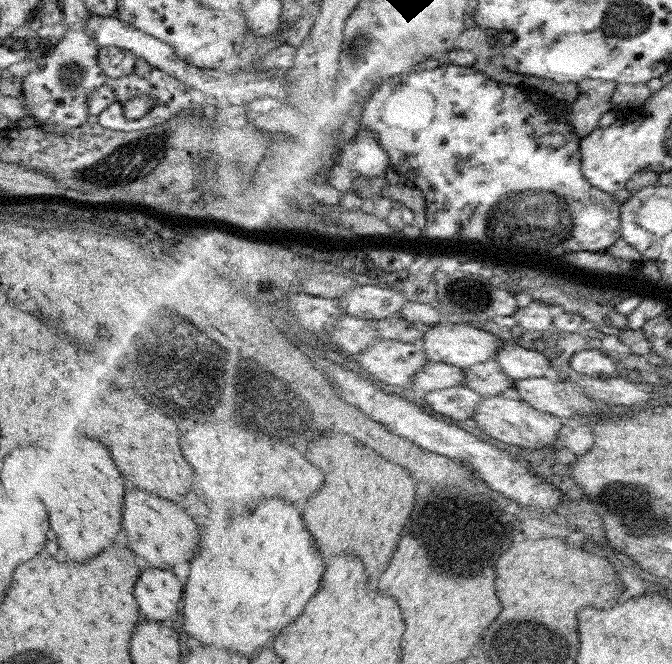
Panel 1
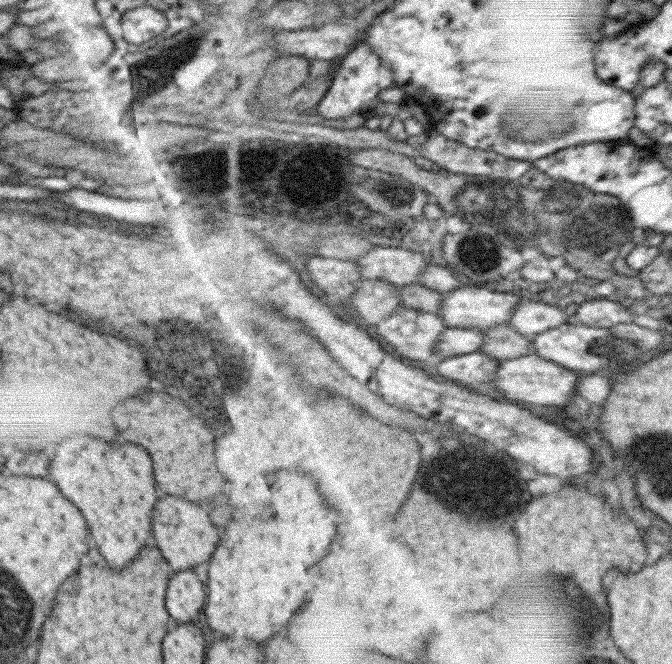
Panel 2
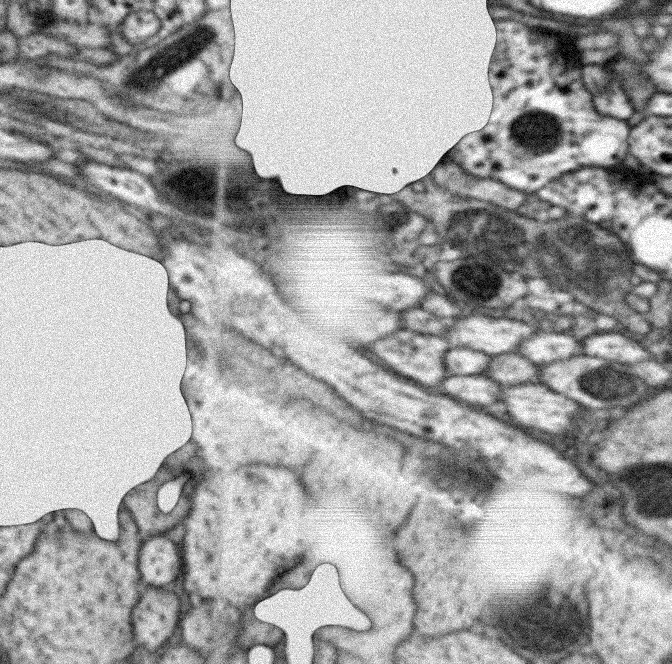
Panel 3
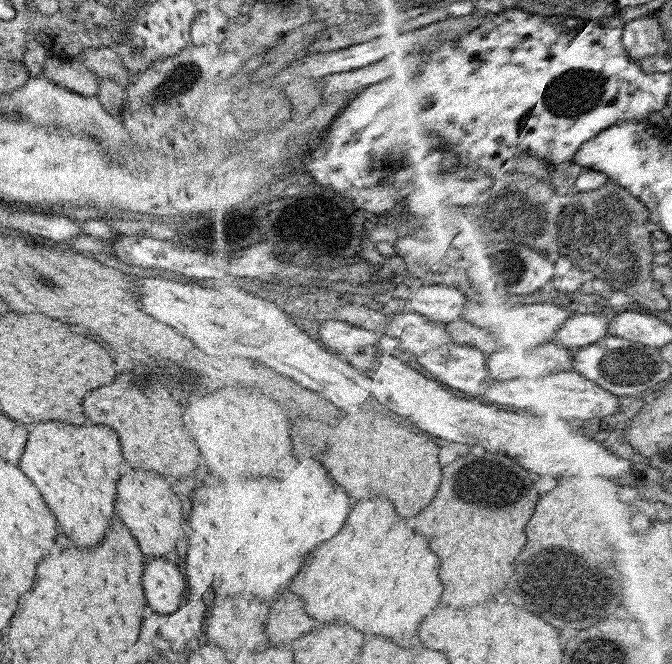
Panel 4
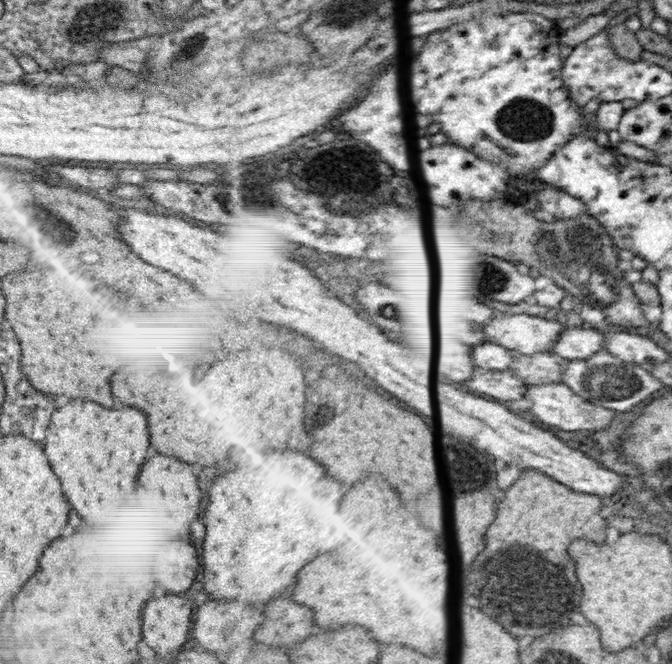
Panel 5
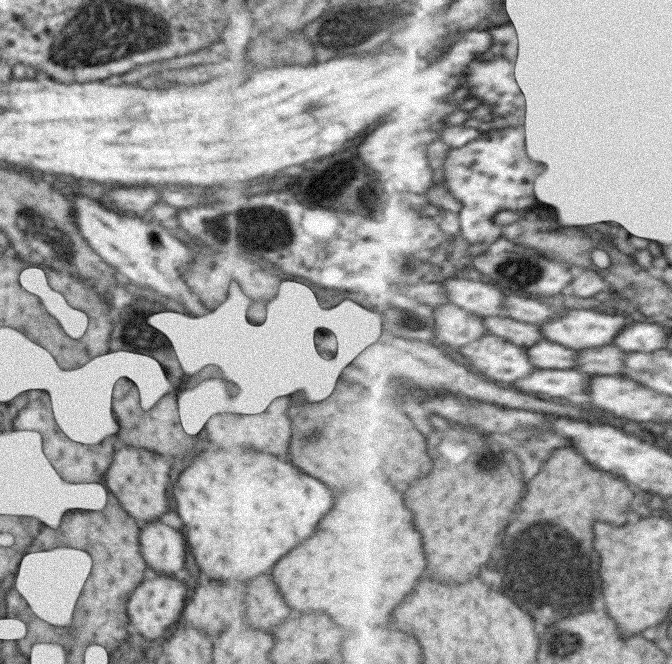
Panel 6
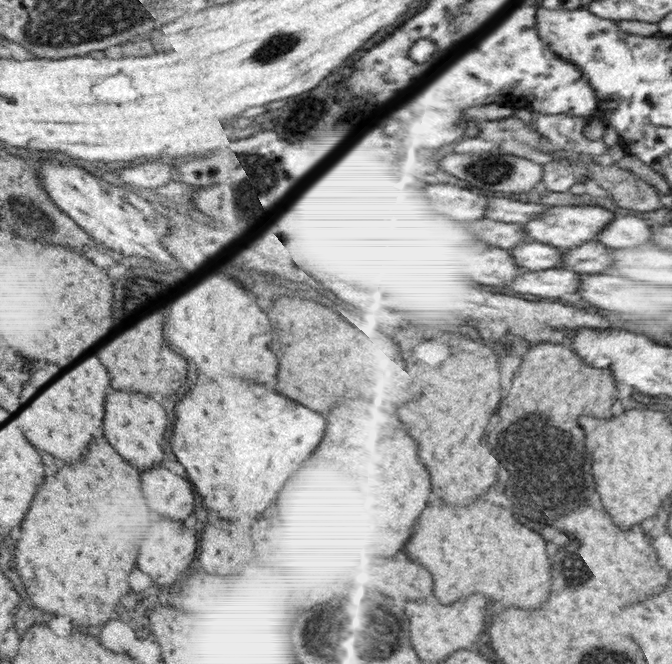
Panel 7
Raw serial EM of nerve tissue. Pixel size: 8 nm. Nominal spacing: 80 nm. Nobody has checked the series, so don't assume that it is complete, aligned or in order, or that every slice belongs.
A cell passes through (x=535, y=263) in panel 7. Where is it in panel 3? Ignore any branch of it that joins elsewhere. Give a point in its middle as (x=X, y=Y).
(x=464, y=361)

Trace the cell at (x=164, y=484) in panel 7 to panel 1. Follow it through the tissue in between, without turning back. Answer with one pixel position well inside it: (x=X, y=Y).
(x=158, y=594)

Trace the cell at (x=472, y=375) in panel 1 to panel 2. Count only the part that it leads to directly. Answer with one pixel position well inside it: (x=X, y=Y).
(x=505, y=342)

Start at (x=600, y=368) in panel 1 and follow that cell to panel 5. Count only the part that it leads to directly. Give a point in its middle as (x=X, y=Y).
(x=638, y=350)

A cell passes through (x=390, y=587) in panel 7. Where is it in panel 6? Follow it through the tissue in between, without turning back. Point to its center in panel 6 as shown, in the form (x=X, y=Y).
(x=391, y=648)

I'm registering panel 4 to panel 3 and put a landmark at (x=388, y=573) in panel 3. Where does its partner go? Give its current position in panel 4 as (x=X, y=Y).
(x=414, y=559)

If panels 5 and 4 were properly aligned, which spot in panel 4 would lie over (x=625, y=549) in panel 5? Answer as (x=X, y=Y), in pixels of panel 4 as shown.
(x=650, y=531)

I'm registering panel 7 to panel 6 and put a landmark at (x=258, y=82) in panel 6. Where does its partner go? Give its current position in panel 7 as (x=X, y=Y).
(x=218, y=23)

